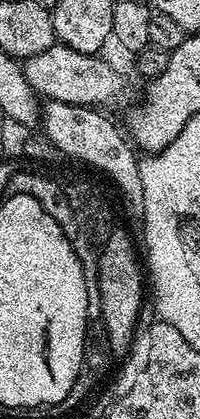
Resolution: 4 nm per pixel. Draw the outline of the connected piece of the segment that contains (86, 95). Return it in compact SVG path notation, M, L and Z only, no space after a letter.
M54 41L51 49L35 53L35 57L24 60L25 76L42 100L63 101L80 107L93 107L109 103L125 87L125 79L100 54L88 55L71 49L67 44Z

